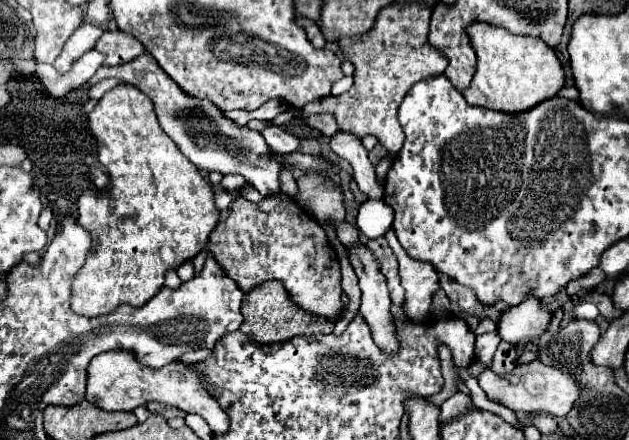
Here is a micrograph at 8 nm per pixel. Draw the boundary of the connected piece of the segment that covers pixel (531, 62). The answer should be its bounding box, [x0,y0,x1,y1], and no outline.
[464,23,566,113]

